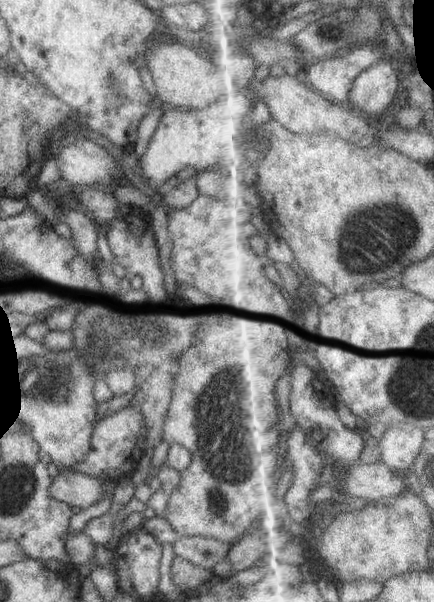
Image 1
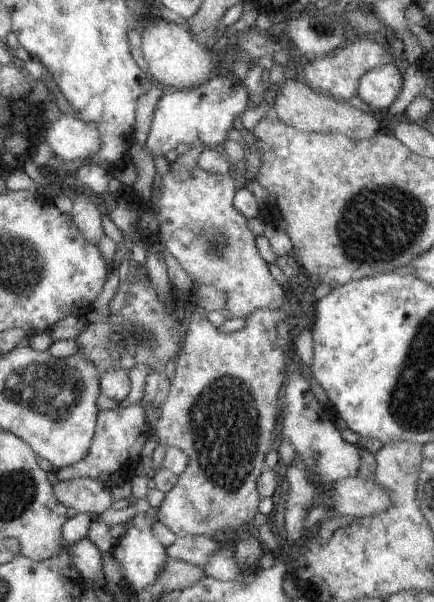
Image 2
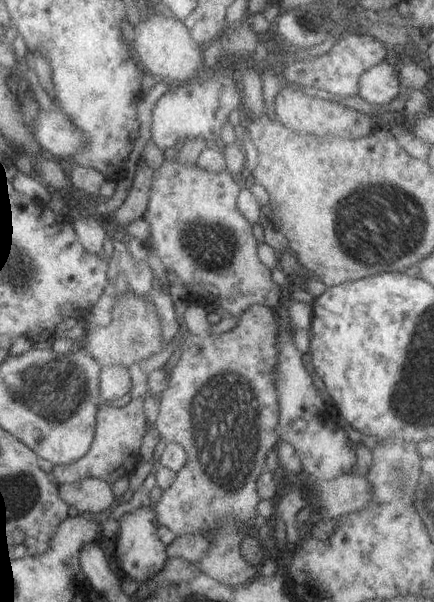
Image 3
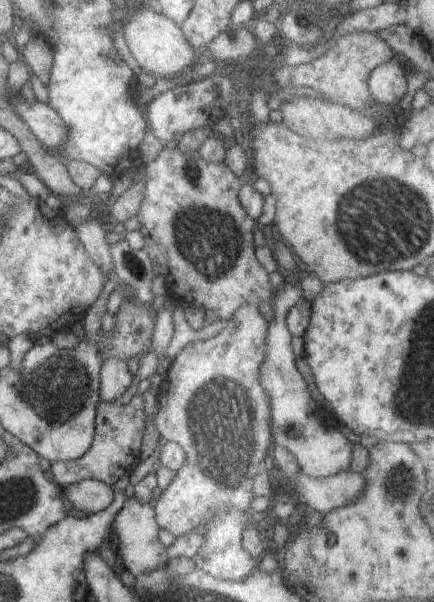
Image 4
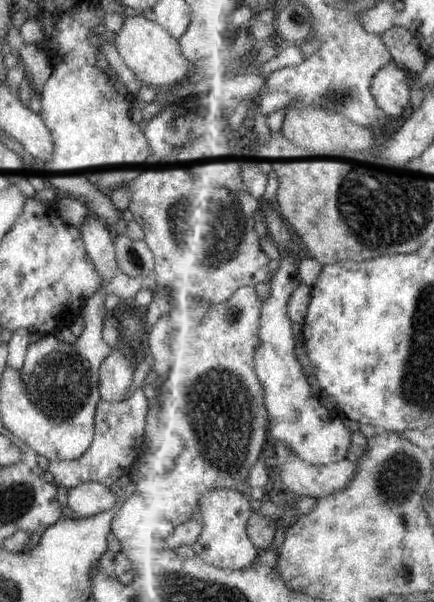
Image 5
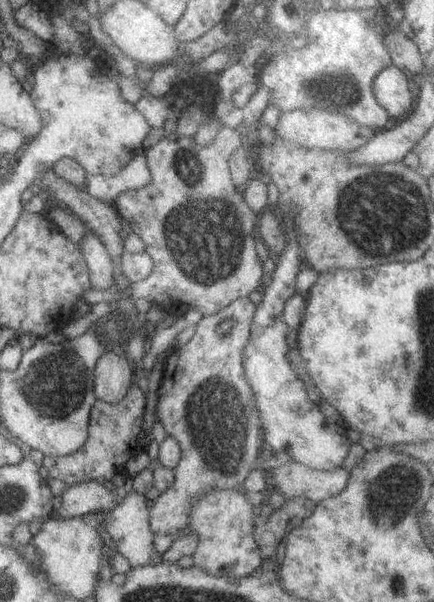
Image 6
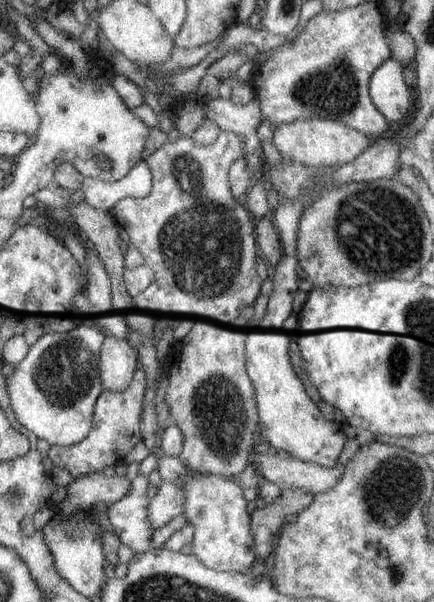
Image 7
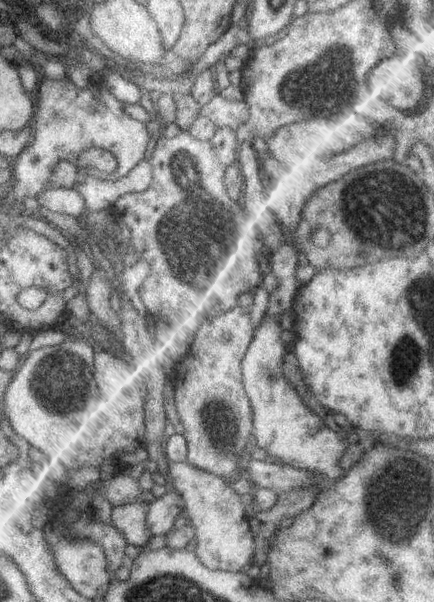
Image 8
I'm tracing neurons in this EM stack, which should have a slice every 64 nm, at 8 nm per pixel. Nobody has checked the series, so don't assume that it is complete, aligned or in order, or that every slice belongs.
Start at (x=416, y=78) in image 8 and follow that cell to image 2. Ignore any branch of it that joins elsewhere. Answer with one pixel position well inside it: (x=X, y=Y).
(x=381, y=86)

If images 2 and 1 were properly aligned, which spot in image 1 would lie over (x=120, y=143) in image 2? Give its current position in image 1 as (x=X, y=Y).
(x=120, y=163)

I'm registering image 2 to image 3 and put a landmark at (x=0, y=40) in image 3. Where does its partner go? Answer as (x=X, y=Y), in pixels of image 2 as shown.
(x=2, y=40)

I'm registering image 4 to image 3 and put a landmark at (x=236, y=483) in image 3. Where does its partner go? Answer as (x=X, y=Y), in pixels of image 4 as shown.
(x=235, y=482)

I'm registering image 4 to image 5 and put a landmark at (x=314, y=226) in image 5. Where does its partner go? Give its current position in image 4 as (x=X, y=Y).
(x=313, y=242)

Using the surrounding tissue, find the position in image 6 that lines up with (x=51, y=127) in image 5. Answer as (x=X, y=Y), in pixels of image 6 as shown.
(x=47, y=110)

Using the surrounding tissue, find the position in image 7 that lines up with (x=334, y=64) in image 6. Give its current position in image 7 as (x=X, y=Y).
(x=333, y=65)

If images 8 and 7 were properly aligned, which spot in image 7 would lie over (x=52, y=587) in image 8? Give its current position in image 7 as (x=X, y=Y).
(x=53, y=586)

